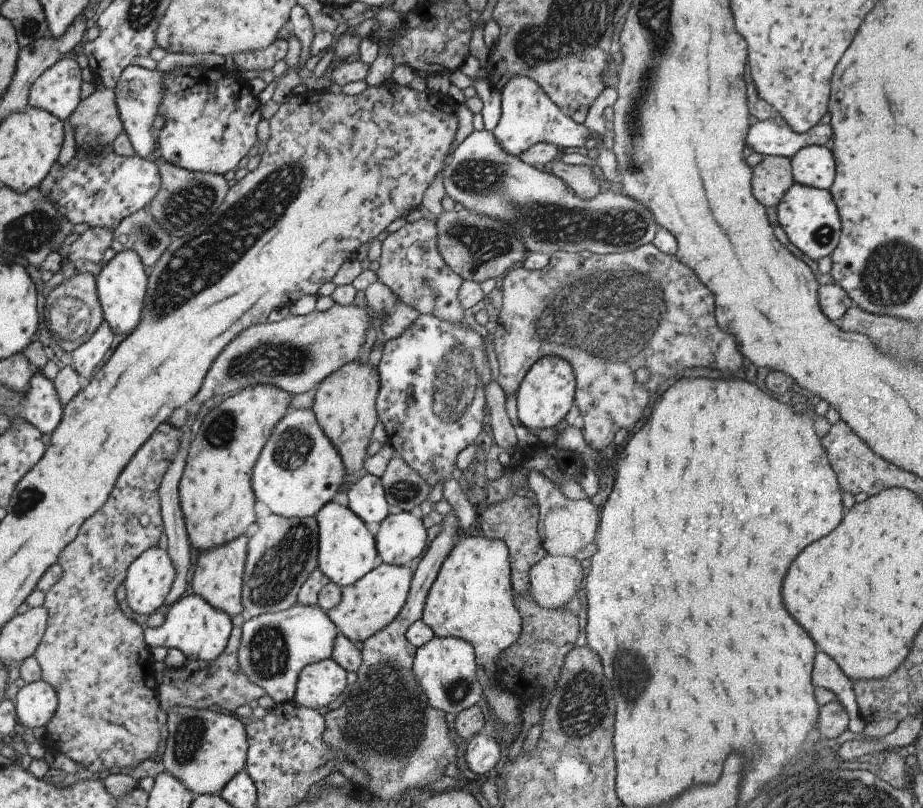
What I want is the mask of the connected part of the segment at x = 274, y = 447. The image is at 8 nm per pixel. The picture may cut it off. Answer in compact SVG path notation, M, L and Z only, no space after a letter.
M293 409L292 412L283 415L283 418L273 427L252 468L250 483L251 488L255 486L253 492L256 500L263 502L271 514L288 519L313 517L340 490L339 486L343 484L345 473L339 453L325 436L312 409Z

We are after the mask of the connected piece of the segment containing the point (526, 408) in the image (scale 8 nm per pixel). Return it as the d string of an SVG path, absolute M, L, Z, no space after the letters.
M541 357L538 358L521 379L516 390L516 415L518 421L525 429L532 432L535 429L553 429L559 421L564 420L564 416L573 406L574 372L567 361L561 357Z

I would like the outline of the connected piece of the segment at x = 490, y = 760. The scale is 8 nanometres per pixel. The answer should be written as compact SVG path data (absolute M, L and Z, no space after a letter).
M475 733L466 741L464 760L473 774L485 776L491 768L500 767L500 758L501 750L493 737Z

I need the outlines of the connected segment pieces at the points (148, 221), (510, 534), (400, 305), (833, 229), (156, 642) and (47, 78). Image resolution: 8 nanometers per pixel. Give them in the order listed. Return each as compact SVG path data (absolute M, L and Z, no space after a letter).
M139 209L123 218L114 228L110 247L115 252L133 251L144 267L151 267L168 244L168 233L145 209Z
M511 494L509 498L486 509L483 516L481 516L481 534L485 538L503 540L506 543L509 571L511 572L509 585L513 592L521 593L529 590L527 569L545 554L537 532L538 506L535 504L535 500Z
M380 282L371 283L364 290L366 306L379 314L381 332L385 340L397 338L417 318L418 312L404 302Z
M794 182L775 206L777 222L785 232L788 242L801 251L806 258L819 260L829 256L837 246L840 235L839 215L828 190L816 189Z
M189 594L174 602L164 614L163 622L154 628L147 627L144 641L150 647L179 650L185 660L209 662L222 653L232 629L230 616L222 610L214 609L196 594Z
M73 56L50 66L30 86L27 104L49 111L60 120L69 118L79 106L79 66Z

